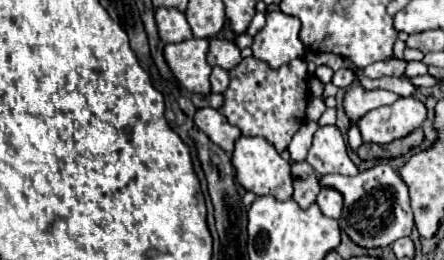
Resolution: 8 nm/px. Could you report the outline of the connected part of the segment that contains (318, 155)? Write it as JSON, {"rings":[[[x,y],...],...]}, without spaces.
{"rings":[[[319,126],[313,136],[313,146],[309,148],[307,162],[317,174],[349,174],[359,172],[357,166],[347,156],[345,140],[337,126]]]}

